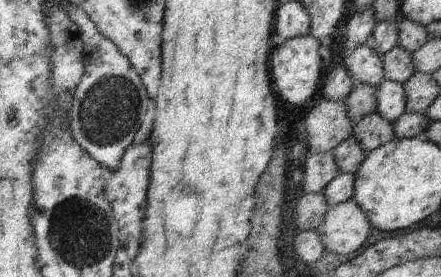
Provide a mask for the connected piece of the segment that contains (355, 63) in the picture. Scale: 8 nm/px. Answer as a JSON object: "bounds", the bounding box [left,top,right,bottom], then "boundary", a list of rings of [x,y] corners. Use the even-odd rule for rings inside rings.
{"bounds":[344,44,383,87],"boundary":[[[368,44],[358,46],[350,56],[344,59],[344,64],[354,84],[362,83],[377,87],[383,81],[382,58]]]}

